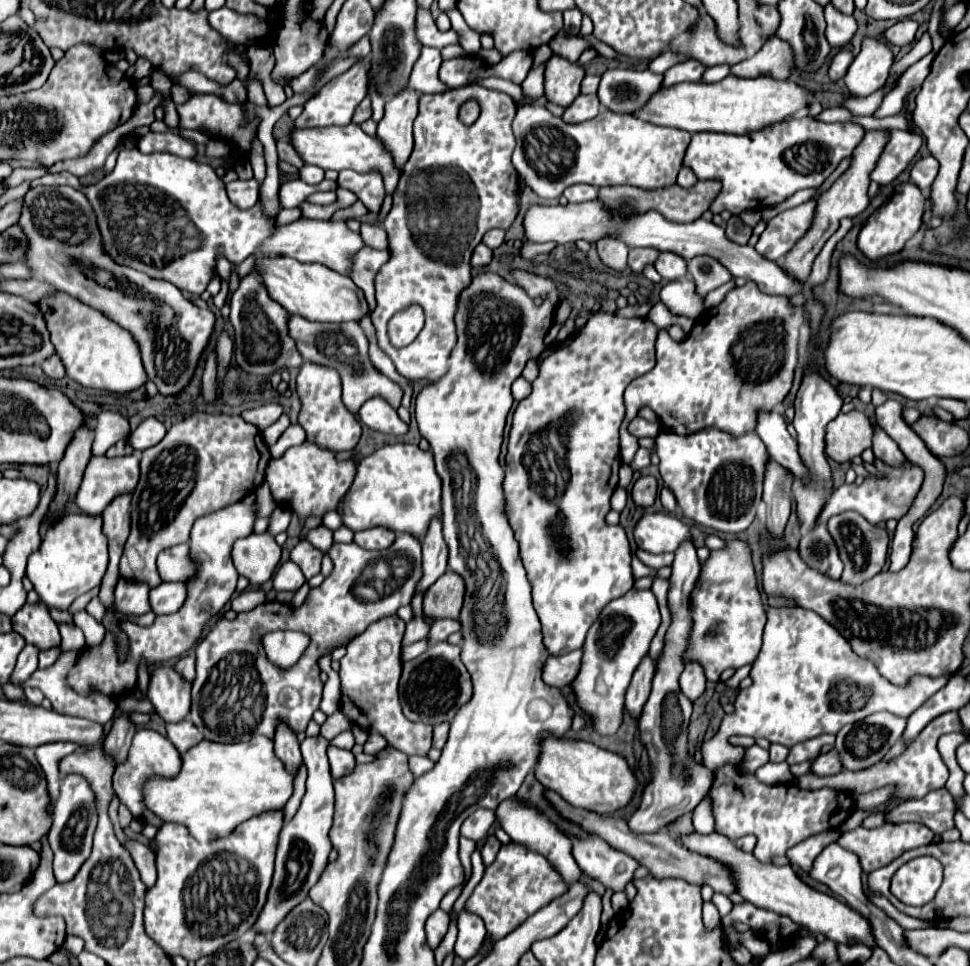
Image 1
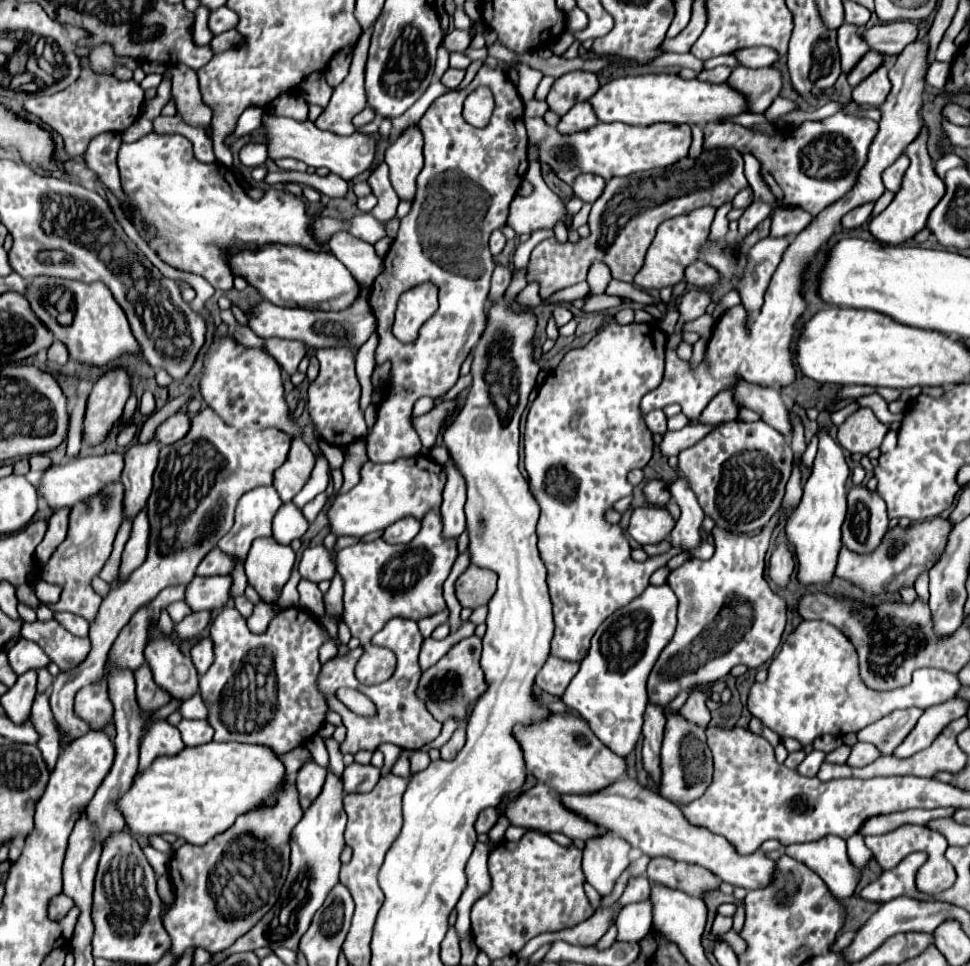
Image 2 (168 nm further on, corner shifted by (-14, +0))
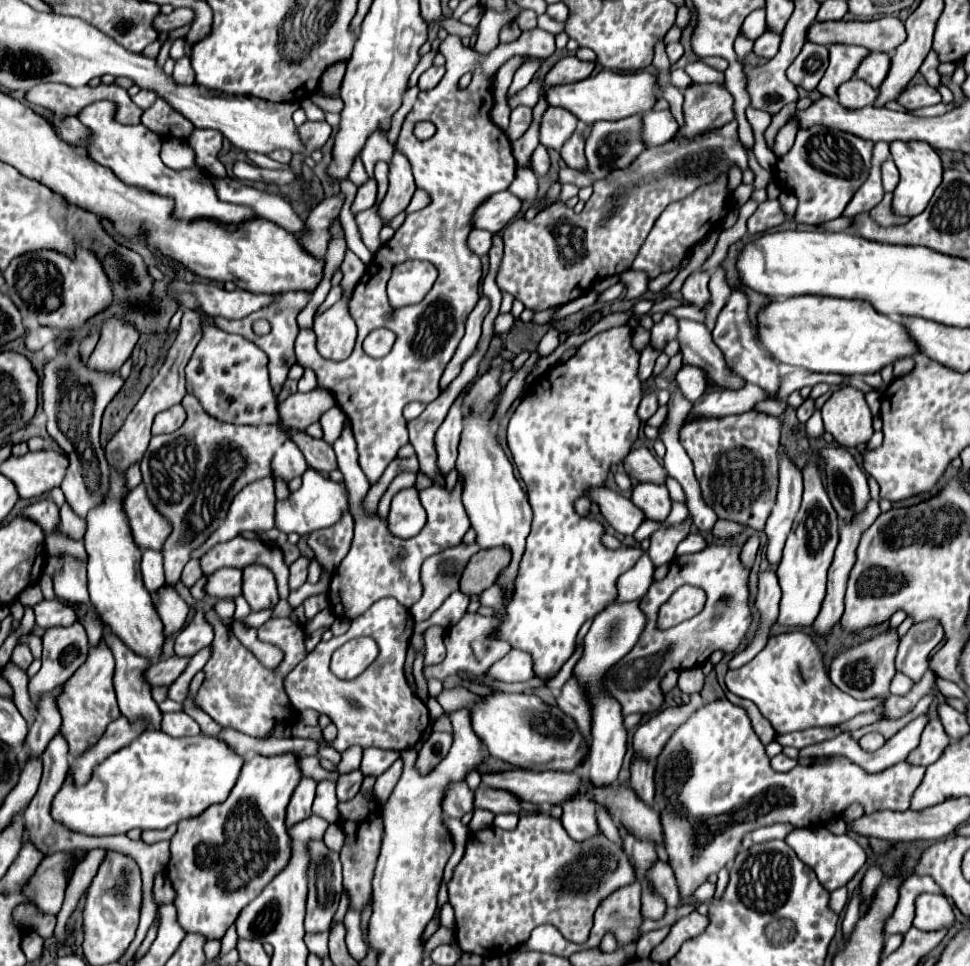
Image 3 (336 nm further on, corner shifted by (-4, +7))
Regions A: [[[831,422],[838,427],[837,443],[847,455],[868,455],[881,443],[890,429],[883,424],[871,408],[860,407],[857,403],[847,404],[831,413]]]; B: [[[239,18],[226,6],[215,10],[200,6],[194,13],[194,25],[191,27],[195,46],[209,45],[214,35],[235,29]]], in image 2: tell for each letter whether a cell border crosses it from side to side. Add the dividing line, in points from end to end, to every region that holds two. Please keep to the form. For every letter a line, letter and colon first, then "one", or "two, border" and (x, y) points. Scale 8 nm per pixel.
A: two, border (860, 407), (848, 416), (837, 426)
B: two, border (210, 10), (207, 13), (207, 28), (213, 35)

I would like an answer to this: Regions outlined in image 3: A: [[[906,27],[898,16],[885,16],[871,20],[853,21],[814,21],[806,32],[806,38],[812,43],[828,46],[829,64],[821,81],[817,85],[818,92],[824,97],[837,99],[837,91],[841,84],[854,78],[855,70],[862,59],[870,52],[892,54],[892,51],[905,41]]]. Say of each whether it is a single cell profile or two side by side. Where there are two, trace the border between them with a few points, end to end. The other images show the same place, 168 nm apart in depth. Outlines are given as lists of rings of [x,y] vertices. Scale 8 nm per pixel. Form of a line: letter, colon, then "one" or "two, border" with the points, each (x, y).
A: two, border (827, 45), (833, 42), (850, 43), (865, 46), (870, 51)

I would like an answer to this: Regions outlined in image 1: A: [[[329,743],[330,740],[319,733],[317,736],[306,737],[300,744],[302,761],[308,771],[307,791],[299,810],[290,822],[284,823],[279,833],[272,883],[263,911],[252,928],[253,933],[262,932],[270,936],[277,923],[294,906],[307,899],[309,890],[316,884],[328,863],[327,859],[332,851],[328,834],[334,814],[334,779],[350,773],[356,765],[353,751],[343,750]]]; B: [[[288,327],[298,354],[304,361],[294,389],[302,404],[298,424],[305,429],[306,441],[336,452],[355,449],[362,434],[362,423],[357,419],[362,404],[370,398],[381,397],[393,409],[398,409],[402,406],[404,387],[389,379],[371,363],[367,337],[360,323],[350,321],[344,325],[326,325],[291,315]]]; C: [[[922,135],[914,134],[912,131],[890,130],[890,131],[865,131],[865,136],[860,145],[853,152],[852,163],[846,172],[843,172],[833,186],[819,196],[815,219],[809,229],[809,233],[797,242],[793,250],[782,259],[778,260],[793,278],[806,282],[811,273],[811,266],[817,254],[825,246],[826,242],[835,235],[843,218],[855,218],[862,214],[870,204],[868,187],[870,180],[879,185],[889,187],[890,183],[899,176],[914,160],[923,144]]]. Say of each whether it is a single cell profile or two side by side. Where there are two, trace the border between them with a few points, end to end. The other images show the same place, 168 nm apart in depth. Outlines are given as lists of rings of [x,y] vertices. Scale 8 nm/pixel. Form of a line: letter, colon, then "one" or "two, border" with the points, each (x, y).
A: two, border (330, 745), (325, 752), (330, 776), (333, 779)
B: two, border (304, 361), (329, 365), (338, 373), (342, 401), (356, 416)
C: two, border (888, 131), (884, 146), (869, 172), (870, 179)

